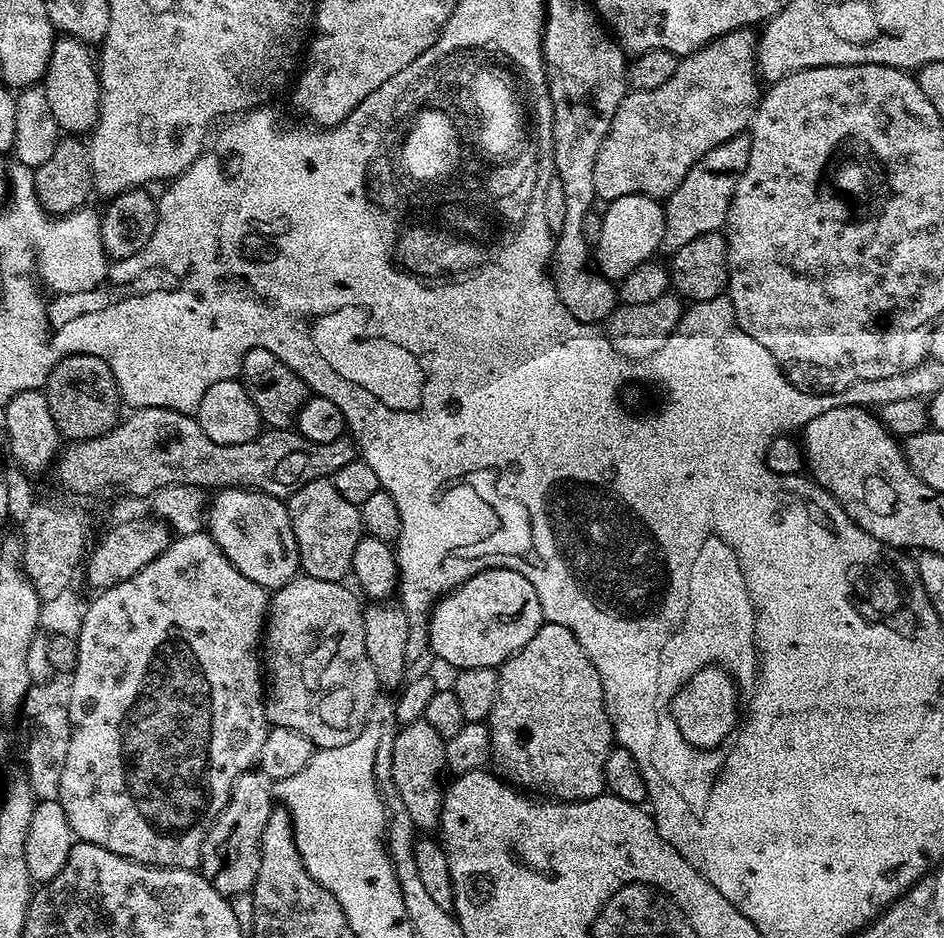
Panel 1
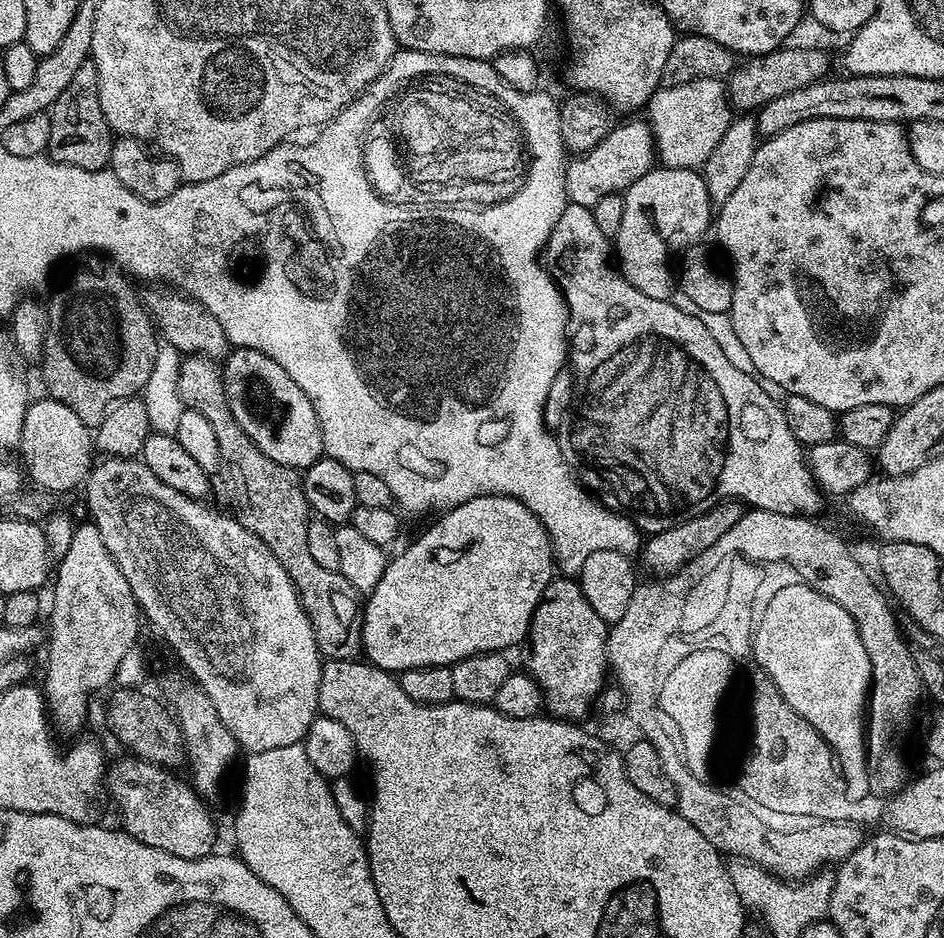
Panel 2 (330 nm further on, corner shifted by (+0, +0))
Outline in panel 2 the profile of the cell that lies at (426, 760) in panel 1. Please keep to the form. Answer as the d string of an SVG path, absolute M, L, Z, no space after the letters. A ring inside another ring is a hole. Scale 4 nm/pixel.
M184 356L180 361L178 394L182 398L185 408L198 410L198 414L205 415L210 421L210 426L214 426L214 434L218 437L218 450L222 450L222 472L223 475L228 475L228 484L232 487L232 504L236 507L234 509L236 521L242 526L246 526L246 530L250 530L250 534L262 538L262 542L266 542L270 554L274 554L274 558L278 558L278 562L282 562L282 570L286 570L286 574L290 574L290 582L294 582L302 606L312 623L314 638L321 657L328 660L357 659L364 646L362 642L362 596L354 586L350 586L350 582L346 582L342 573L318 566L318 562L314 562L314 557L310 554L308 543L306 543L310 509L304 493L301 473L290 466L282 466L282 462L274 462L274 458L262 454L262 450L258 450L258 446L254 446L250 434L246 434L246 430L242 430L242 426L238 426L238 422L234 418L234 410L230 410L230 402L226 398L224 373L217 361L205 356Z

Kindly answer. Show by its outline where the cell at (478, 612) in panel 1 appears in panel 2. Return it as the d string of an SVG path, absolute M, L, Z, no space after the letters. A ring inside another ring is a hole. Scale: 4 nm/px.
M479 496L470 498L470 502L462 502L456 508L449 508L443 513L409 548L404 548L395 557L389 559L386 570L374 586L374 590L367 593L362 604L362 652L367 663L375 668L381 668L384 672L399 674L411 668L422 666L442 666L447 668L458 663L462 658L470 658L479 652L504 652L515 644L525 643L528 627L532 621L534 610L540 604L542 594L548 583L554 579L554 557L552 555L552 543L548 540L548 532L542 526L539 518L531 512L521 500L515 500L512 496Z

